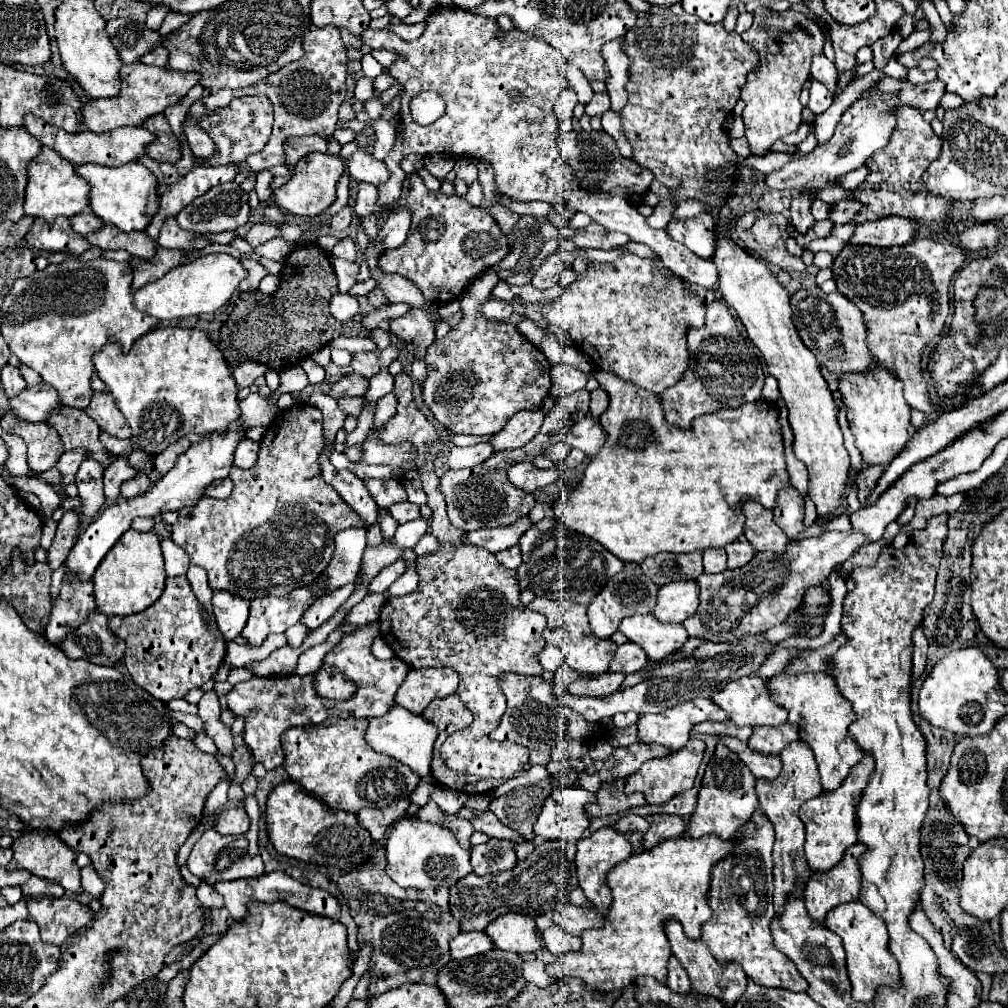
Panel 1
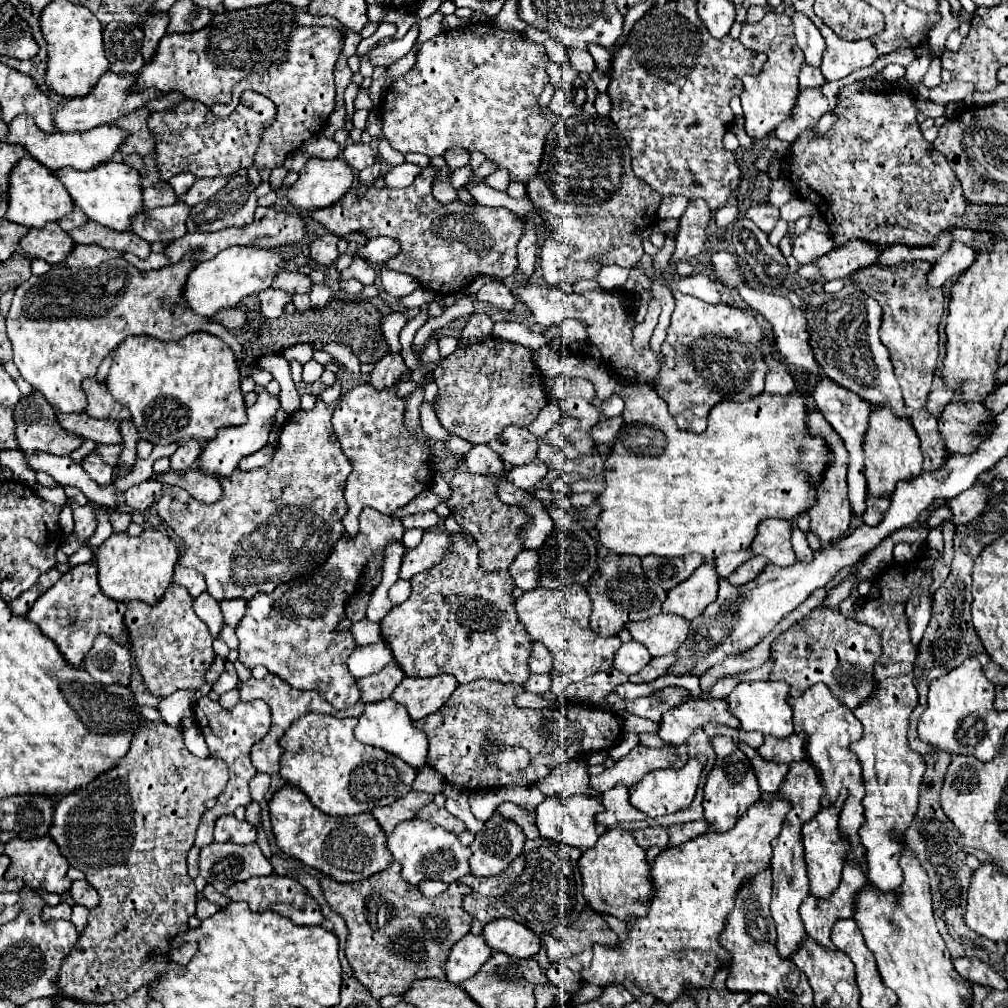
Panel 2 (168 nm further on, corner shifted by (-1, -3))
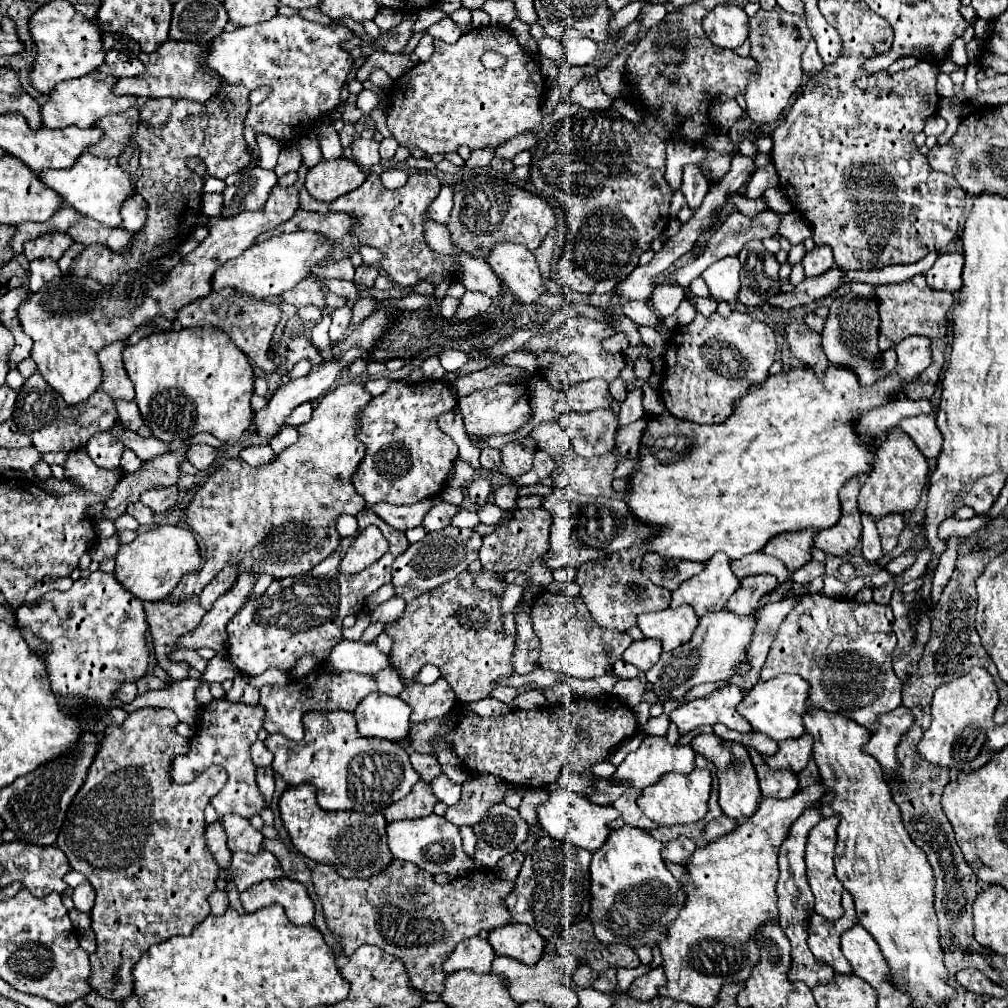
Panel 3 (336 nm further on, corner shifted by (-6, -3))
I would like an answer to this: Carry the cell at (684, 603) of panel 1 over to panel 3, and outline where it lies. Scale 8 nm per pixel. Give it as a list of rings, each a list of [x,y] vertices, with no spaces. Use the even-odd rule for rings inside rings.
[[[717,553],[717,555],[713,555],[713,557],[705,563],[705,569],[703,569],[699,575],[691,577],[687,583],[679,585],[679,589],[673,591],[671,607],[675,609],[675,607],[687,603],[687,605],[691,605],[691,607],[695,609],[695,613],[697,613],[699,617],[703,617],[703,615],[709,613],[709,611],[719,611],[719,609],[723,609],[725,601],[727,601],[737,589],[739,589],[739,579],[737,579],[735,573],[731,571],[731,559],[729,559],[725,553]]]

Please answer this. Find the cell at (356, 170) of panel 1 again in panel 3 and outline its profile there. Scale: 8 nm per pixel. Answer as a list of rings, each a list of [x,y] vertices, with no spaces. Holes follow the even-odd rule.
[[[355,139],[353,141],[353,147],[351,147],[351,153],[353,153],[353,159],[357,165],[361,167],[371,167],[371,165],[377,165],[379,163],[379,143],[375,139]]]

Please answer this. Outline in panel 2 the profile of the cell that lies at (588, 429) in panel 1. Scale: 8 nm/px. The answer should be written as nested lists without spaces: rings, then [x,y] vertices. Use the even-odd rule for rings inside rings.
[[[622,417],[598,421],[598,425],[594,425],[594,429],[590,429],[590,437],[594,441],[594,447],[604,445],[604,443],[614,443],[620,425],[622,425]]]

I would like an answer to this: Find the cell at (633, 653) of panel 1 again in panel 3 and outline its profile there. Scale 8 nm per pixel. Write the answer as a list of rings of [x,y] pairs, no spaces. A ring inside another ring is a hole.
[[[641,639],[641,641],[633,641],[629,645],[629,649],[623,653],[623,659],[635,667],[639,667],[641,671],[651,669],[651,665],[655,665],[661,657],[661,645],[655,639]]]

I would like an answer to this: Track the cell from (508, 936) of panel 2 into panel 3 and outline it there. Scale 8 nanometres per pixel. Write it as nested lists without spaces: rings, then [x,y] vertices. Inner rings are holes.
[[[513,923],[507,927],[497,927],[489,933],[489,943],[501,957],[517,959],[525,965],[535,965],[543,955],[545,941],[529,925]]]

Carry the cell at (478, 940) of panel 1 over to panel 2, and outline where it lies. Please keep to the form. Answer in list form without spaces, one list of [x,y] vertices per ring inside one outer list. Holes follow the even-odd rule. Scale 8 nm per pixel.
[[[464,935],[448,955],[448,961],[444,963],[446,975],[450,983],[460,983],[468,977],[472,977],[482,961],[486,961],[492,955],[492,949],[486,945],[482,935]]]

